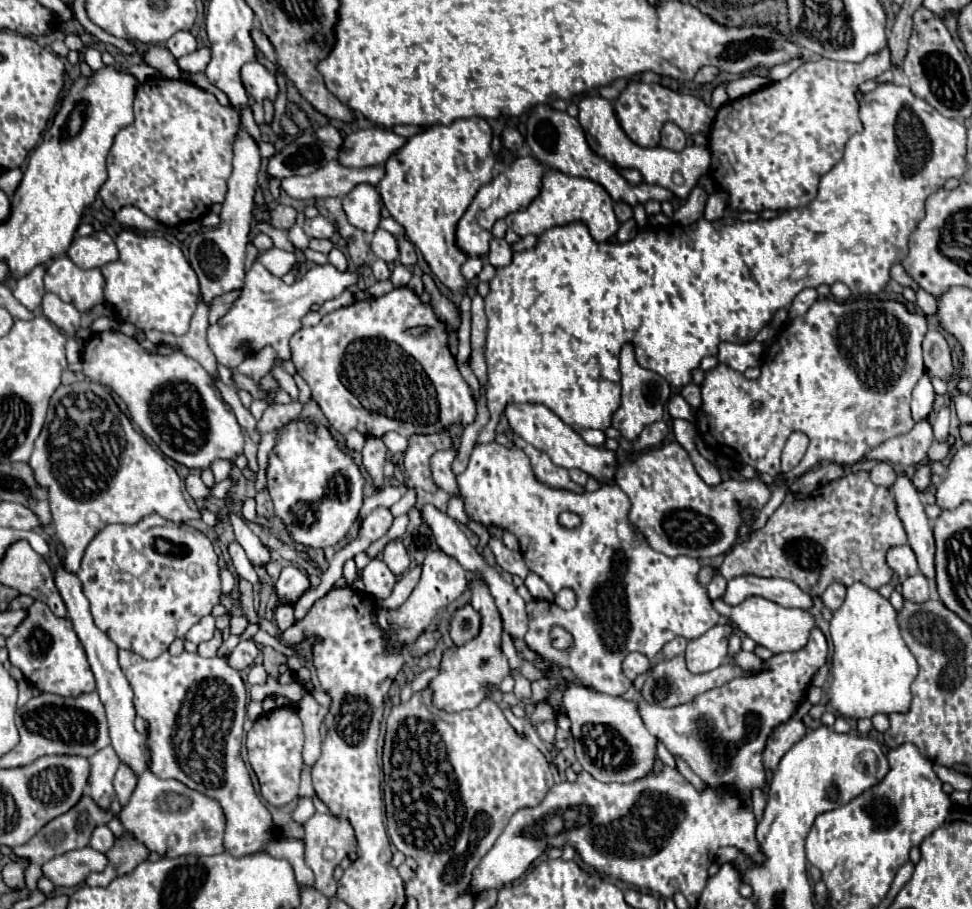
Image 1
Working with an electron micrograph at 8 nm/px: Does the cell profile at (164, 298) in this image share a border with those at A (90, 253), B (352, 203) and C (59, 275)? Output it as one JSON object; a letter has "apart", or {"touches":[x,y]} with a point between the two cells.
{"A":{"touches":[118,253]},"B":"apart","C":{"touches":[103,284]}}

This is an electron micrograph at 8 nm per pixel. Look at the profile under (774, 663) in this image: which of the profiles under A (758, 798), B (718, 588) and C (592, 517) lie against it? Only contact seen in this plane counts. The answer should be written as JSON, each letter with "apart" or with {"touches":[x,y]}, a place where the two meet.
{"A":{"touches":[753,788]},"B":"apart","C":{"touches":[625,690]}}

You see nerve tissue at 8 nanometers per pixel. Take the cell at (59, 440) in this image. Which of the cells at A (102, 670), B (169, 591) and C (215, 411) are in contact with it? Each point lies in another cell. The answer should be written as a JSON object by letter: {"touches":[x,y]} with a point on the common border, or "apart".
{"A":{"touches":[68,571]},"B":{"touches":[127,523]},"C":{"touches":[143,433]}}

